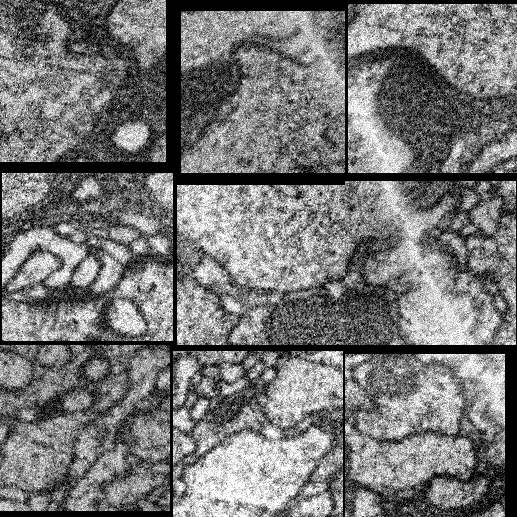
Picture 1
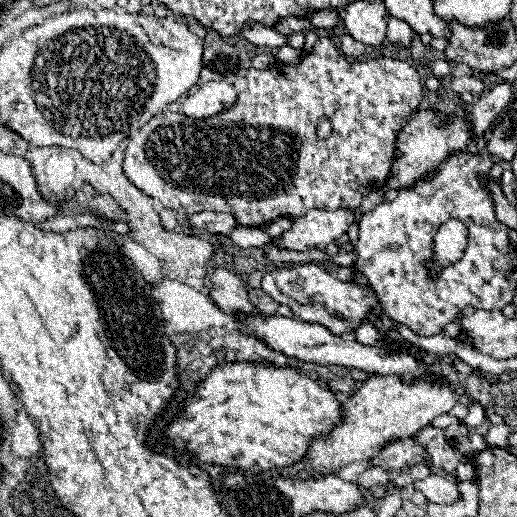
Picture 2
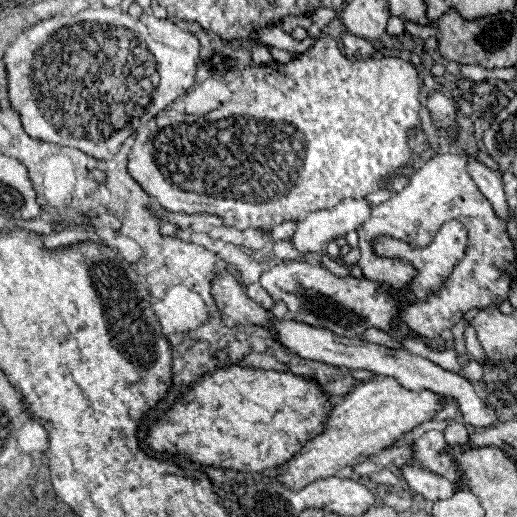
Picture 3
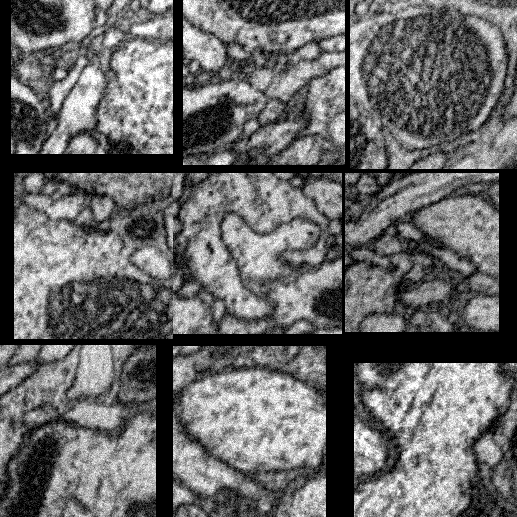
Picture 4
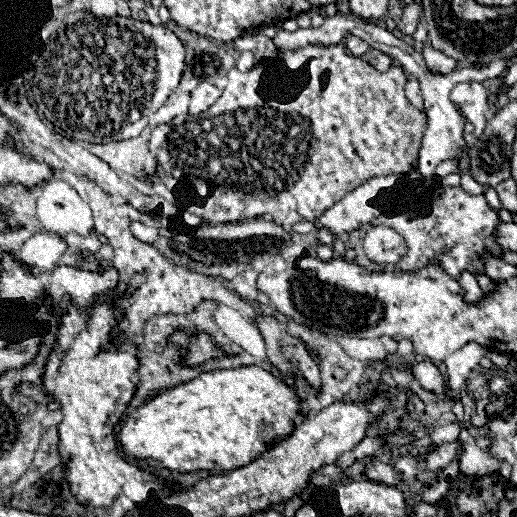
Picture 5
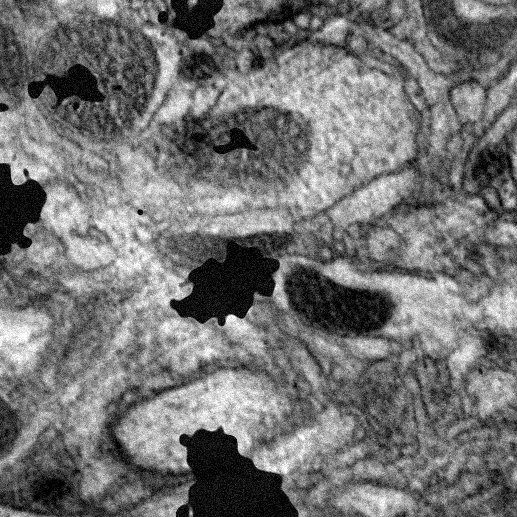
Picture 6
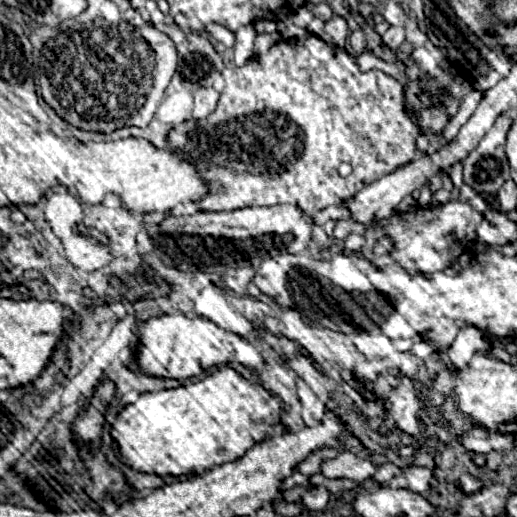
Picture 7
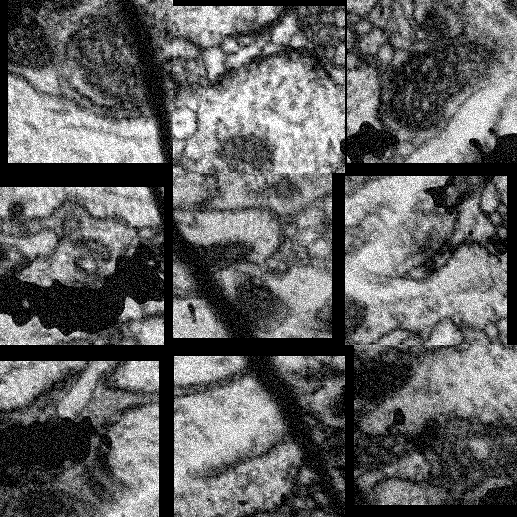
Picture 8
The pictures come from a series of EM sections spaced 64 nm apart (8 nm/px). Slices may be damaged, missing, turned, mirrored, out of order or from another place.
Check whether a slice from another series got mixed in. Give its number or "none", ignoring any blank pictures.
1

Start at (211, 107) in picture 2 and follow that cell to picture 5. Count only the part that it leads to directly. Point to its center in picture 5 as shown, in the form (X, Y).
(205, 96)

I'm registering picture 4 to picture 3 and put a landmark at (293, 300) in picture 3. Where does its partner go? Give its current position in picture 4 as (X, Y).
(233, 120)

